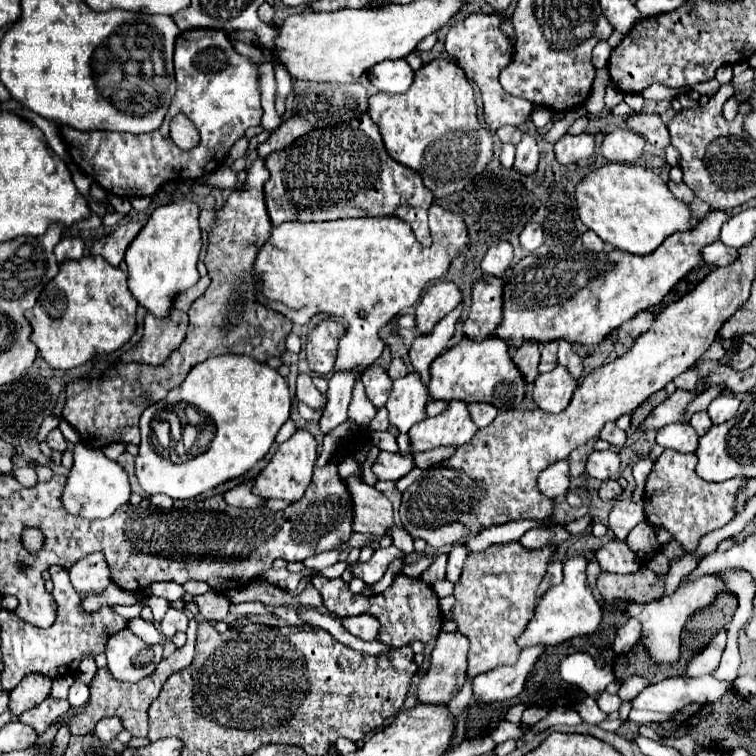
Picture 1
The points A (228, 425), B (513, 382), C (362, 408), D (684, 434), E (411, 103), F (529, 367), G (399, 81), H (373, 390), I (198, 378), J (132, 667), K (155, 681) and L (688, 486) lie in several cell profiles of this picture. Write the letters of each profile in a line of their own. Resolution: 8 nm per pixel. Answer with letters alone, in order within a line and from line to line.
A I
B
C
D
E
F
G
H
J
K
L

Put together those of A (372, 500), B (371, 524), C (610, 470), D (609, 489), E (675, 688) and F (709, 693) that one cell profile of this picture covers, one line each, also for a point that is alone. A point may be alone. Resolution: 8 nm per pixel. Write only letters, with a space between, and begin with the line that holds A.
A B
C
D
E F

